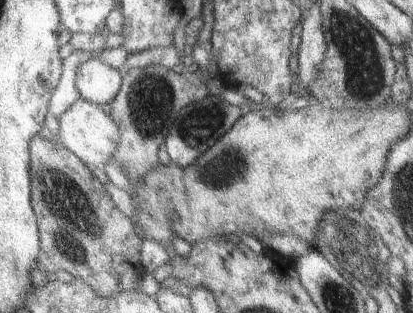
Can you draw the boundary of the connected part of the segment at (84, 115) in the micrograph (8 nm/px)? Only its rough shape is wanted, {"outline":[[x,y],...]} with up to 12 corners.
{"outline":[[78,99],[53,139],[92,169],[117,149],[118,125]]}

